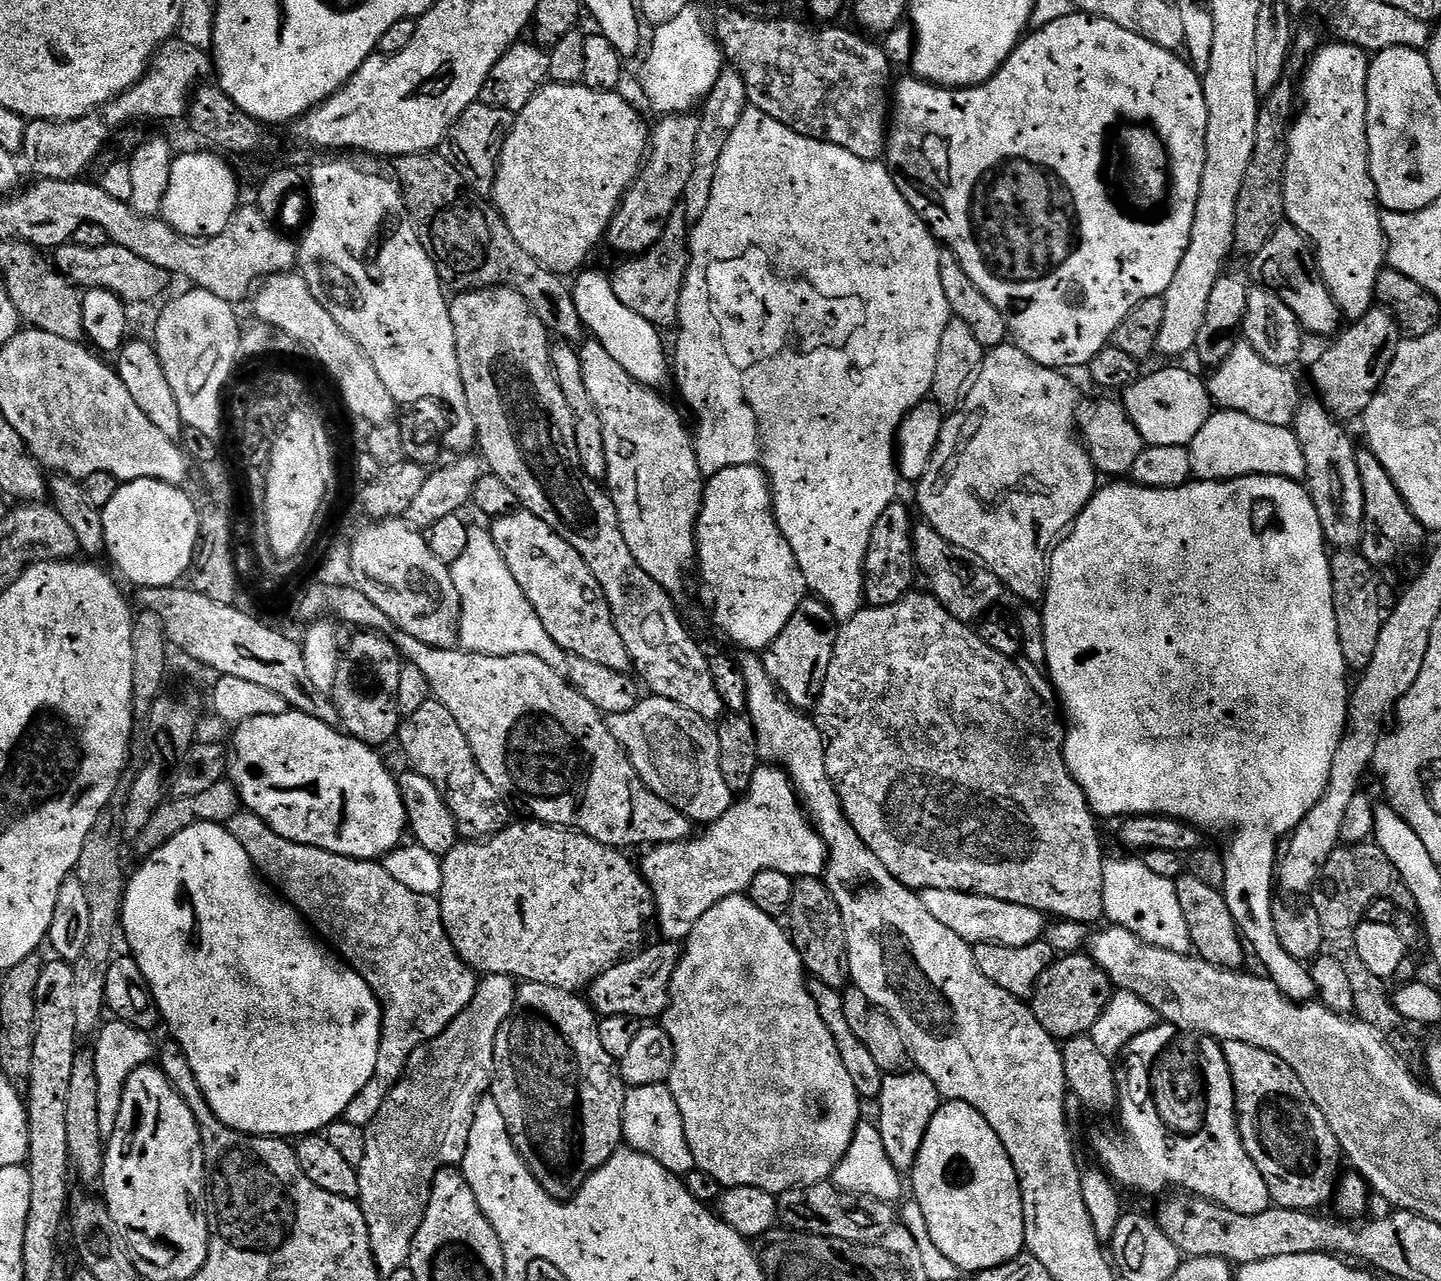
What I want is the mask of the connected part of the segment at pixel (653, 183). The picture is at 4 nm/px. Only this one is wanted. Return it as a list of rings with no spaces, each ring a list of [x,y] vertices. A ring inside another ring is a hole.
[[[668,114],[661,120],[664,121],[657,128],[651,129],[650,151],[640,175],[634,183],[629,184],[620,208],[608,224],[606,244],[614,251],[621,252],[624,258],[641,255],[660,241],[668,221],[677,215],[681,207],[684,191],[694,170],[700,120],[692,114]]]

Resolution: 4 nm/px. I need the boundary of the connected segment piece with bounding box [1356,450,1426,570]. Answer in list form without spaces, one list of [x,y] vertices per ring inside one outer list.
[[[1367,450],[1357,451],[1358,474],[1362,478],[1362,494],[1364,495],[1364,538],[1358,549],[1361,556],[1370,561],[1372,567],[1383,570],[1392,564],[1403,552],[1412,552],[1424,544],[1425,528],[1410,514],[1404,499],[1398,494],[1392,479],[1386,474],[1386,468]]]

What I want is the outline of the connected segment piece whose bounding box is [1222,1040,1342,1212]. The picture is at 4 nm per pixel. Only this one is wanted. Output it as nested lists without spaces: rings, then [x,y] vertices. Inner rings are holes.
[[[1225,1040],[1222,1047],[1236,1091],[1236,1121],[1242,1146],[1246,1146],[1246,1154],[1250,1154],[1254,1166],[1258,1166],[1258,1174],[1262,1174],[1266,1182],[1271,1203],[1278,1208],[1303,1212],[1320,1210],[1327,1200],[1329,1203],[1333,1199],[1334,1189],[1342,1172],[1340,1143],[1334,1130],[1330,1130],[1330,1122],[1326,1122],[1322,1110],[1318,1110],[1310,1094],[1306,1094],[1302,1078],[1298,1078],[1298,1074],[1294,1074],[1294,1070],[1290,1070],[1290,1066],[1282,1062],[1278,1054],[1262,1050],[1258,1046],[1250,1046],[1246,1042]]]

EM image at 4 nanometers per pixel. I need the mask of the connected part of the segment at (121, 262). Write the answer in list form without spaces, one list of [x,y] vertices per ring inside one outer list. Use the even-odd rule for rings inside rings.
[[[71,242],[55,249],[54,267],[66,279],[80,290],[91,290],[101,288],[107,292],[112,292],[125,305],[148,304],[151,300],[156,300],[168,288],[170,274],[154,262],[146,262],[146,258],[138,258],[138,254],[130,254],[122,246],[109,243],[106,246],[98,246],[98,250],[90,250],[88,246],[78,246]]]

